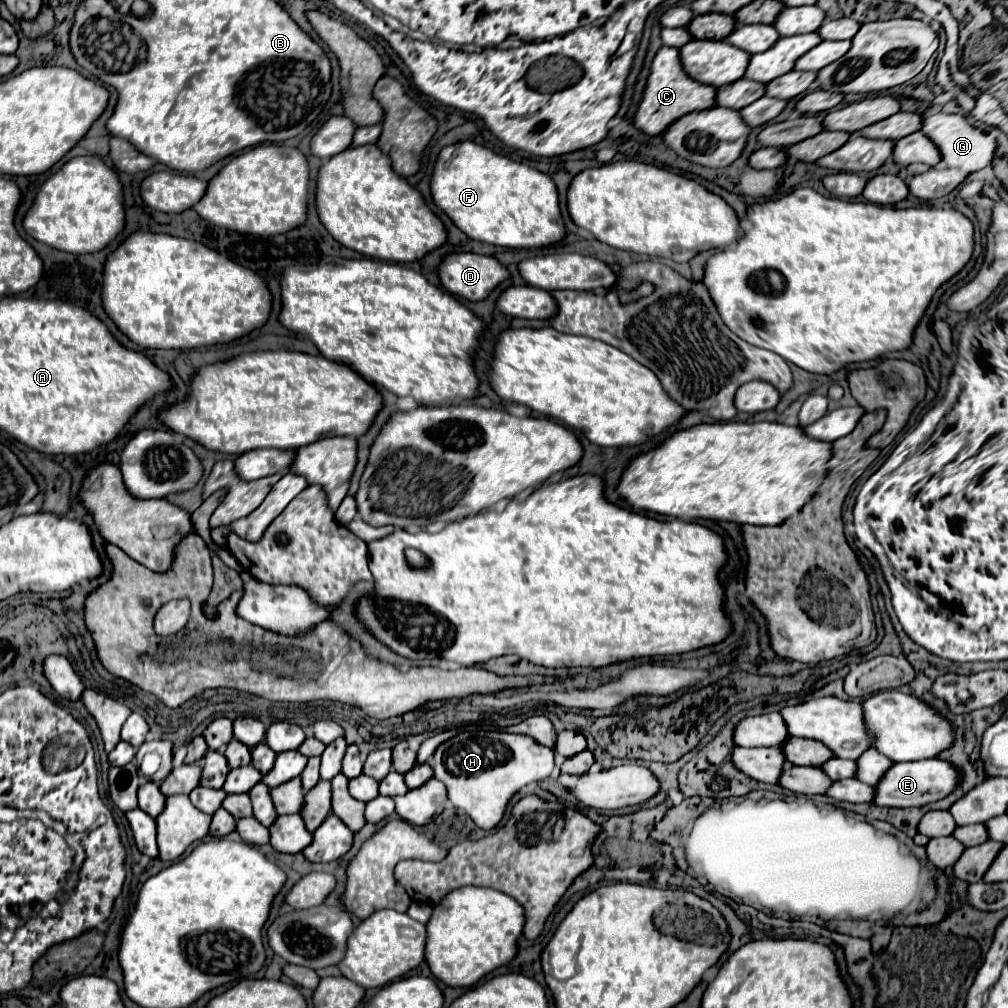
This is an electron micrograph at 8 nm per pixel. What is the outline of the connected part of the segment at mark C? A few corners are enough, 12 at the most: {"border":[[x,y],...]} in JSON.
{"border":[[674,47],[654,57],[636,127],[662,135],[712,109],[716,87],[688,77]]}

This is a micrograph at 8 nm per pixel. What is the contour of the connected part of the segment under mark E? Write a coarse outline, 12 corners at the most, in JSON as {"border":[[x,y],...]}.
{"border":[[950,761],[896,763],[874,805],[922,807],[960,785]]}

